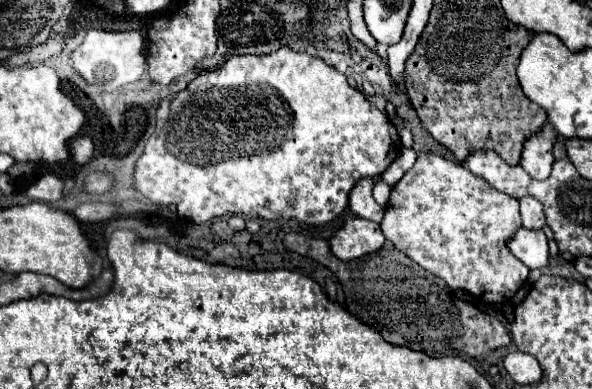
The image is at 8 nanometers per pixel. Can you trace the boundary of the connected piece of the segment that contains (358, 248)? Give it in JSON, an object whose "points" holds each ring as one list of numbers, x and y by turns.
{"points":[[352,218,332,236,330,248,340,260,352,260,380,250,384,240,380,224,364,218]]}

